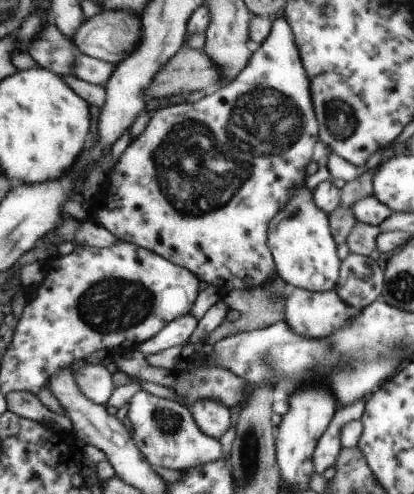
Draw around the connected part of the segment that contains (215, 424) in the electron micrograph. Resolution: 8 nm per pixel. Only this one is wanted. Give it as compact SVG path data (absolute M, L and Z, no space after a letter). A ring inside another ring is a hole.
M200 399L189 406L192 417L200 431L208 437L217 440L228 427L230 427L230 413L226 405L212 401L212 399Z

